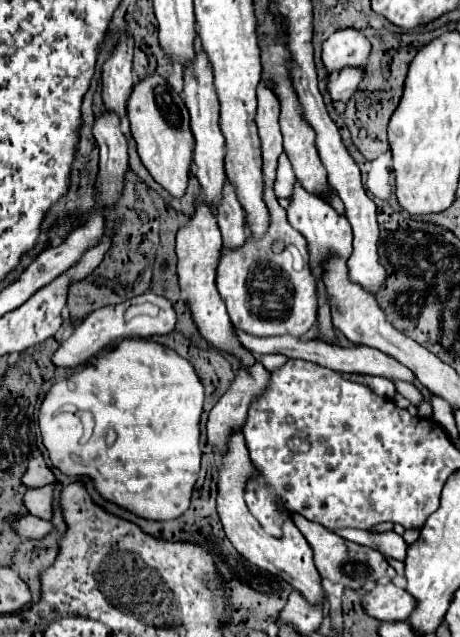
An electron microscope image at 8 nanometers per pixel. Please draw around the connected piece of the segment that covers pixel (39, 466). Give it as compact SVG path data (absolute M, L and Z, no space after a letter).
M39 455L39 457L33 457L33 459L29 461L29 467L27 467L25 475L23 475L23 483L25 483L29 489L31 489L31 487L43 487L43 485L55 483L55 477L53 477L53 473L49 471L49 467L45 465L45 461L43 461L41 455Z

